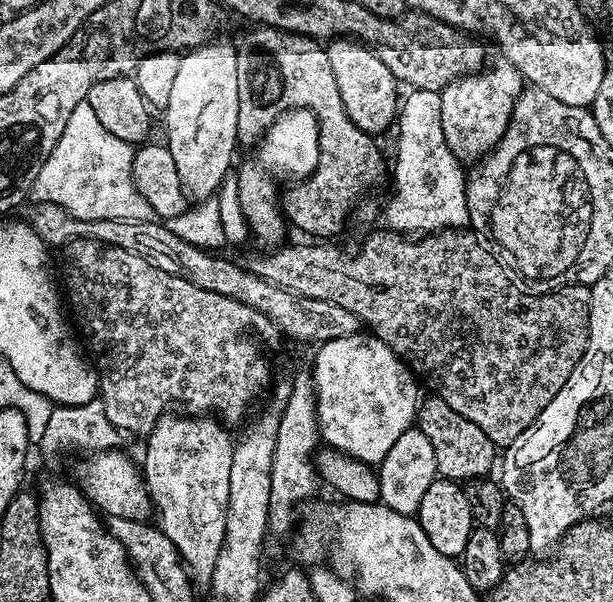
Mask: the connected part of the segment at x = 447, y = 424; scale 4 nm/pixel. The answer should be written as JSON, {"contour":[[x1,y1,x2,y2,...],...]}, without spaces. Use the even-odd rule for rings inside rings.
{"contour":[[424,396,419,402,417,427,425,439,433,443,438,476,460,483,486,478,490,474,487,472,497,465,496,445,491,442,489,435,485,435,485,431,481,431,481,427,477,427,477,423,469,423,465,415,457,415,457,411,453,411,443,397,430,396]]}

